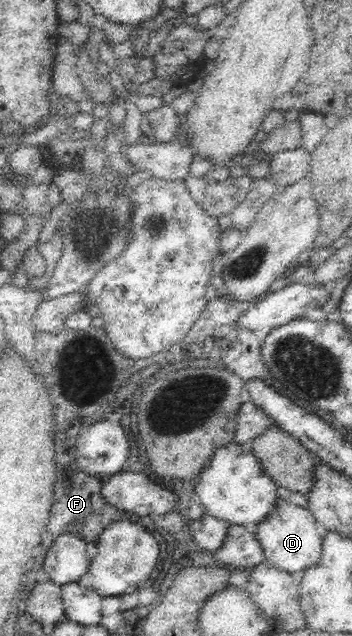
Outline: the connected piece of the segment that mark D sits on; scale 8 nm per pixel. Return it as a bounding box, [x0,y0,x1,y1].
[255,498,324,574]

